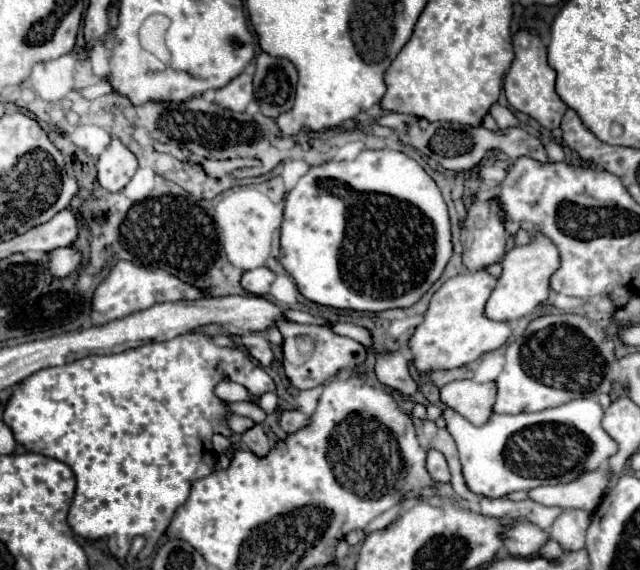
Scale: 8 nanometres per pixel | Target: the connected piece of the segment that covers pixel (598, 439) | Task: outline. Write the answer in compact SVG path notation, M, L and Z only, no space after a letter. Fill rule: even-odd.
M582 398L572 400L564 406L542 410L542 412L526 412L526 414L492 414L492 418L484 426L470 424L464 416L456 410L446 408L444 418L448 422L448 432L454 436L460 452L462 474L466 484L472 492L488 496L488 498L502 498L514 490L532 490L542 484L566 484L582 476L584 472L592 472L606 464L610 456L616 454L616 442L604 432L600 420L604 416L602 406L596 400Z

